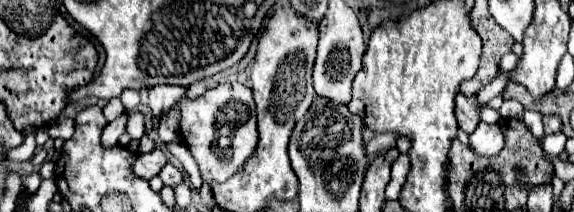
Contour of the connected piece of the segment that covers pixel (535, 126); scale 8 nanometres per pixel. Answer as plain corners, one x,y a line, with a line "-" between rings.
525,112
525,118
523,118
523,122
527,124
527,128
537,136
537,138
543,138
543,122
541,122
541,118
543,118
543,114
539,114
539,112

